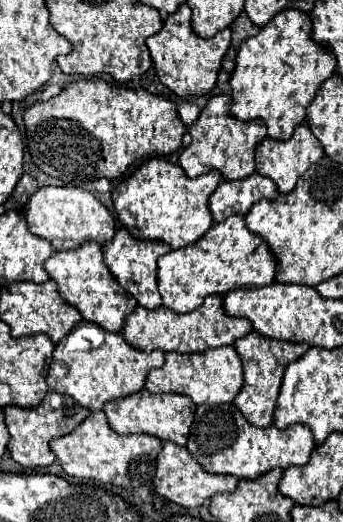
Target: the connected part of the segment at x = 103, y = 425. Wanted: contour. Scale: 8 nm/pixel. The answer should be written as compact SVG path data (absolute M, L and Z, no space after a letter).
M99 411L87 415L87 419L73 433L53 439L49 447L69 477L111 483L123 489L139 489L141 485L151 483L155 477L155 459L161 451L161 441L151 435L115 435L105 413Z

